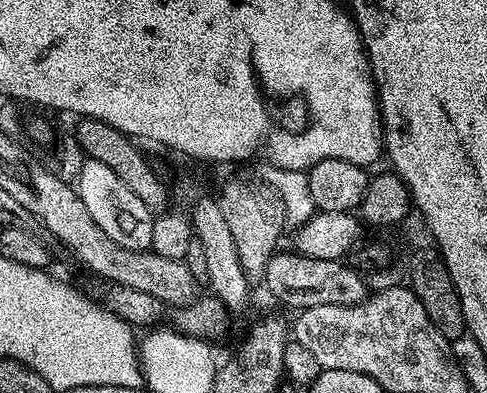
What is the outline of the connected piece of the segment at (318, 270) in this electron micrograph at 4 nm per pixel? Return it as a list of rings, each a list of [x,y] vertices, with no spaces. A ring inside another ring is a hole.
[[[296,250],[274,252],[271,262],[267,262],[263,284],[264,287],[269,287],[269,292],[275,299],[290,304],[293,310],[311,306],[351,306],[361,303],[367,296],[366,277],[350,268],[348,263],[311,258]]]

